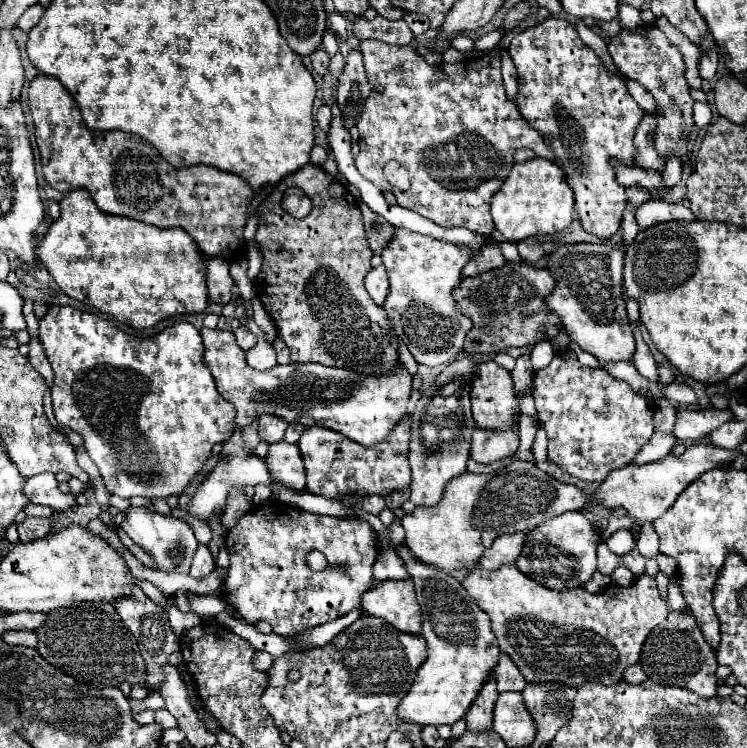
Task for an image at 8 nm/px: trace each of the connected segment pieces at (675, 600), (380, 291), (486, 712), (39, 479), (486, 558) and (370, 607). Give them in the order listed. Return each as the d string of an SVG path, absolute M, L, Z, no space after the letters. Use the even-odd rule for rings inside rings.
M672 575L670 577L670 585L668 585L668 605L674 611L680 611L680 609L686 607L686 601L684 601L684 597L680 593L680 579L678 579L678 575Z
M378 265L378 267L372 267L366 275L366 289L370 293L370 297L382 305L384 303L384 297L388 295L388 277L386 277L386 269L384 265Z
M492 675L488 681L484 681L478 697L466 711L464 719L468 723L468 729L490 729L492 727L492 705L496 703L498 691L496 691L496 677Z
M40 473L30 477L24 485L24 493L26 497L30 497L32 503L48 505L62 513L74 511L76 507L76 497L72 493L64 495L58 491L58 481L54 479L54 473Z
M526 531L502 533L500 537L496 537L492 547L484 551L484 555L480 557L480 565L484 569L490 569L490 571L498 569L502 565L514 565L516 557L524 549L526 541L528 541L528 533Z
M412 579L380 581L362 595L362 609L368 615L386 619L404 633L420 633L420 607L416 605Z

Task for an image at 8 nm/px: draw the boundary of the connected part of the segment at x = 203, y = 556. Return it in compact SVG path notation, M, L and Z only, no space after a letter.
M198 545L198 551L196 551L192 567L190 567L190 575L196 577L196 579L202 579L212 571L216 571L214 555L210 553L210 549L206 545Z

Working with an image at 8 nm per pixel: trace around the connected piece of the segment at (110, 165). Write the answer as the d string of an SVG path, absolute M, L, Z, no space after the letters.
M36 75L28 89L28 107L34 119L34 137L40 151L42 175L46 181L68 193L72 189L84 187L90 191L98 209L112 215L124 215L138 219L154 227L180 227L184 229L206 255L238 255L244 247L242 229L246 225L246 209L252 199L252 187L248 181L236 173L222 171L212 165L190 165L174 169L148 141L126 131L90 131L80 117L80 109L72 95L62 87L56 77Z

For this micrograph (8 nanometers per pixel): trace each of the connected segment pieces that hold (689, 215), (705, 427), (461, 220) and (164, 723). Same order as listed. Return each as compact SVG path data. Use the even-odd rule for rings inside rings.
M650 199L646 201L644 205L640 205L636 209L636 219L638 219L638 227L640 229L646 229L650 225L656 225L656 223L664 223L664 221L696 221L694 213L682 205L682 203L664 203L660 199Z
M704 409L704 411L680 411L678 421L674 427L674 435L682 441L686 439L702 439L710 431L718 429L722 423L730 421L730 411L718 411L718 409Z
M364 41L360 45L360 51L364 55L364 69L368 75L368 83L372 87L372 93L368 95L356 125L360 131L358 139L360 153L354 159L354 163L362 177L372 181L380 191L392 191L400 207L416 211L442 227L466 227L482 235L490 235L494 231L490 201L510 173L510 167L514 163L512 153L516 149L528 147L534 149L538 157L556 161L556 155L552 147L544 143L544 137L536 133L536 129L532 129L528 121L520 115L518 107L506 99L500 73L502 65L500 49L492 49L484 55L478 55L456 65L452 63L428 65L422 57L416 57L416 51L412 47L396 49L392 45L376 45L376 41ZM396 61L408 61L404 77L396 77L396 73L392 73L392 69L396 69ZM476 157L478 159L484 157L486 163L490 165L484 173L476 167L474 163ZM388 161L398 161L408 169L412 177L412 185L408 191L400 191L398 187L386 181L384 165Z
M158 709L156 711L156 723L162 727L162 729L172 729L172 727L178 727L178 721L172 713L168 713L166 709Z

